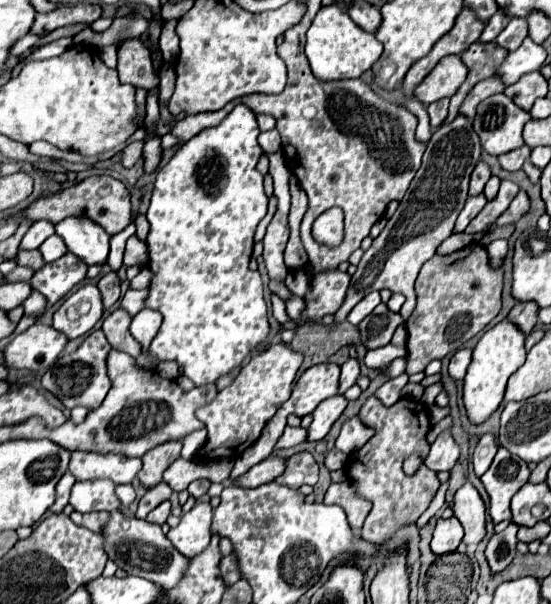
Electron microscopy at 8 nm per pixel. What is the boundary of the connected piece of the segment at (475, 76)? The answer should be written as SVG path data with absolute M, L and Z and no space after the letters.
M475 42L461 54L461 60L467 66L469 74L467 74L465 82L459 86L459 90L451 96L449 116L445 122L453 120L459 114L459 102L463 102L463 98L467 96L467 90L471 90L471 86L475 86L481 80L491 78L491 74L495 72L495 66L499 66L499 62L503 62L503 56L507 56L507 50L497 46L495 42L489 42L489 44Z

